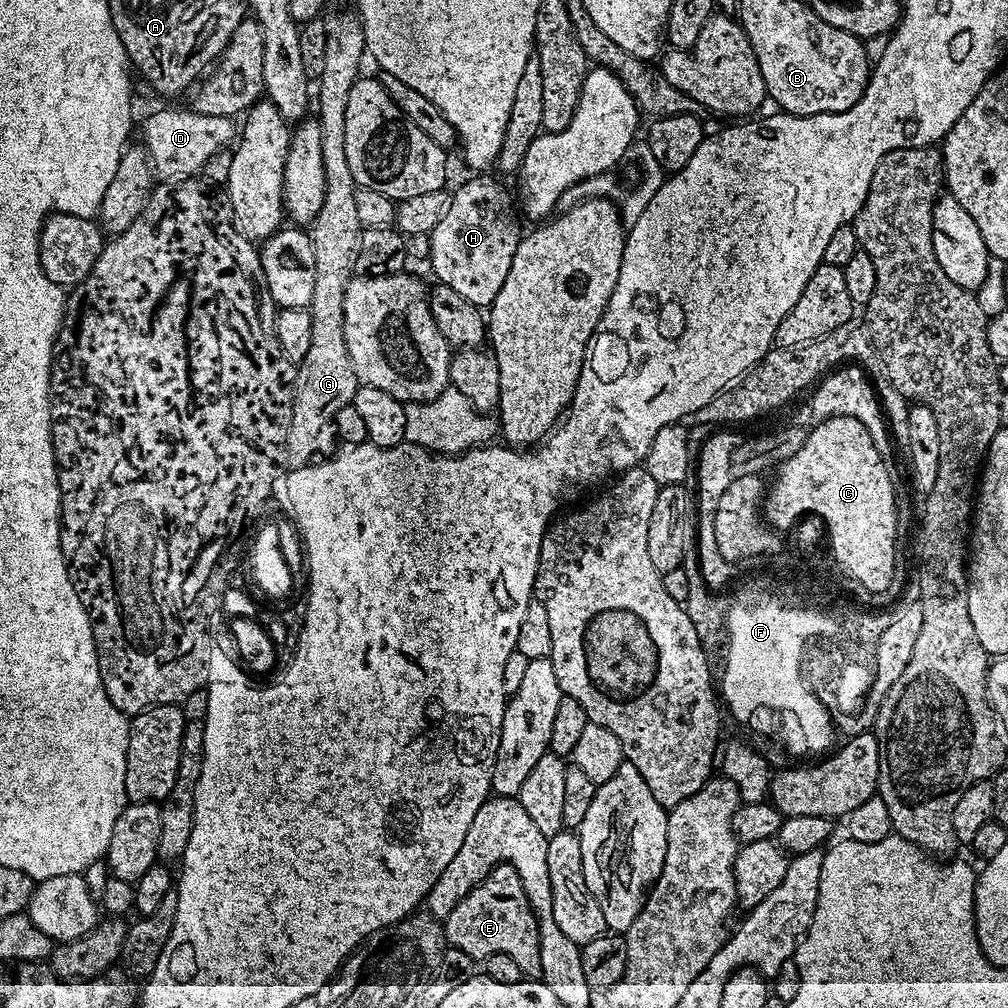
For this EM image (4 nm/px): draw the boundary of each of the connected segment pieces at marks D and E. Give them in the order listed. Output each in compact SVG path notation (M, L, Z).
M189 109L158 110L144 124L143 147L149 156L153 173L162 180L191 177L199 173L216 152L227 149L236 138L231 117L200 115Z
M500 864L478 886L450 910L450 914L443 917L442 927L444 930L445 941L451 947L462 950L470 954L472 959L482 962L490 954L510 954L518 966L522 966L525 977L536 978L540 976L542 970L542 950L540 949L540 921L536 919L536 913L532 911L530 902L526 898L526 890L522 886L522 878L518 870L514 870L512 864Z

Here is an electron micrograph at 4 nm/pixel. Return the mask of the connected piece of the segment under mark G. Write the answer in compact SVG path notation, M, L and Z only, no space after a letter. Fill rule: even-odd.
M336 12L324 20L326 26L326 66L322 66L318 77L320 89L314 92L314 116L320 121L322 130L322 170L326 188L322 198L322 208L312 219L310 235L314 246L314 294L310 311L312 313L310 350L306 358L296 369L296 385L293 390L293 413L290 417L289 433L285 440L285 462L289 469L307 468L316 452L316 443L320 440L320 431L329 427L330 422L346 406L352 402L358 381L354 374L354 366L350 366L350 356L346 354L344 338L344 315L342 302L346 294L346 286L354 276L356 263L356 247L360 241L362 225L358 222L358 208L354 202L357 182L354 174L350 174L350 162L346 162L346 101L350 99L350 86L361 75L360 59L366 56L364 42L364 26L359 15L348 12Z

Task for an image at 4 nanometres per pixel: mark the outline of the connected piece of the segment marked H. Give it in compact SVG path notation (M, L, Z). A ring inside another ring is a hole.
M478 174L476 178L466 181L456 192L449 197L446 214L439 219L434 230L429 233L430 254L428 264L431 264L436 280L466 298L468 302L479 308L489 307L502 283L509 273L510 264L514 258L514 252L520 245L522 231L520 232L520 214L515 202L509 192L488 174Z

